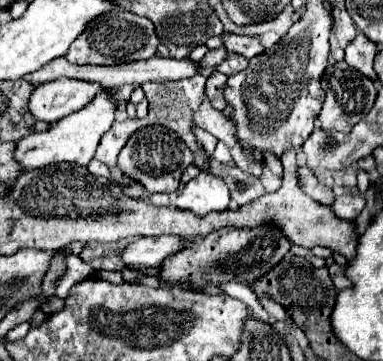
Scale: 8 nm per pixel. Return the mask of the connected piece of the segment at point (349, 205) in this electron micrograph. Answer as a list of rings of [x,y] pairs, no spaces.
[[[353,194],[353,196],[341,196],[335,198],[335,202],[331,204],[331,208],[335,210],[335,214],[339,218],[345,220],[355,220],[359,216],[359,212],[365,208],[365,198],[361,194]]]

